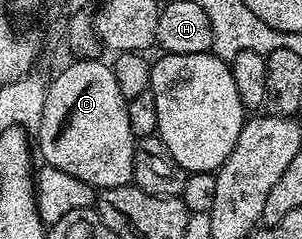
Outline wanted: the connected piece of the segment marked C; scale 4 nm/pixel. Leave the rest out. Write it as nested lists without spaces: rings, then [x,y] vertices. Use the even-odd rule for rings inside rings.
[[[102,58],[75,59],[55,80],[48,82],[44,112],[37,130],[39,151],[43,154],[42,162],[53,169],[62,169],[64,173],[69,173],[96,189],[125,187],[132,182],[137,142],[133,129],[129,129],[128,100],[121,93],[121,85],[117,85],[114,70],[108,64],[106,67],[103,62]]]

